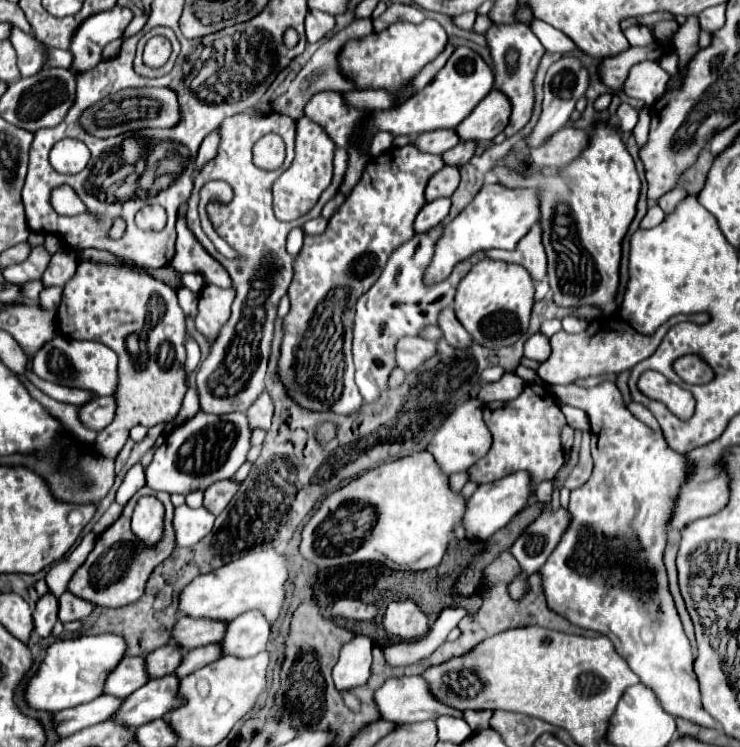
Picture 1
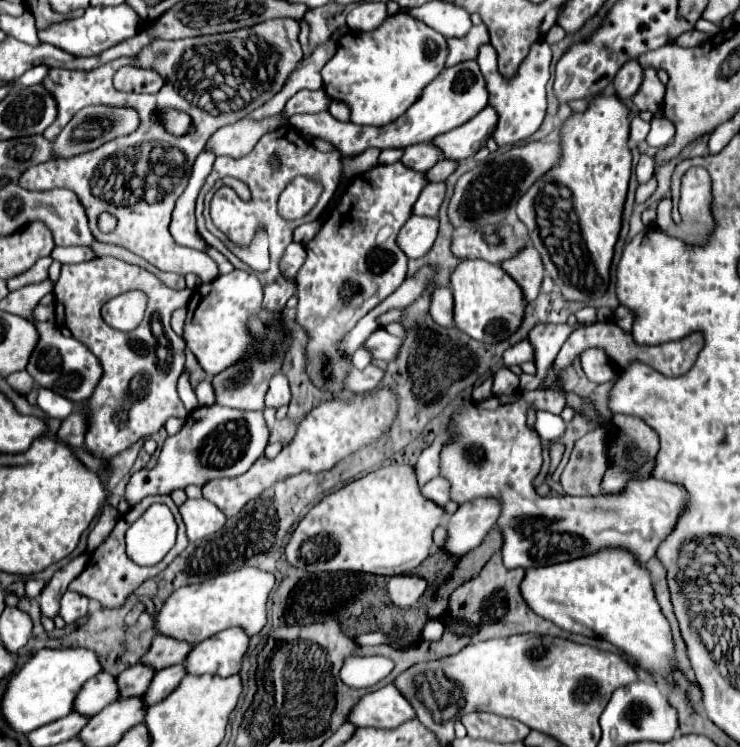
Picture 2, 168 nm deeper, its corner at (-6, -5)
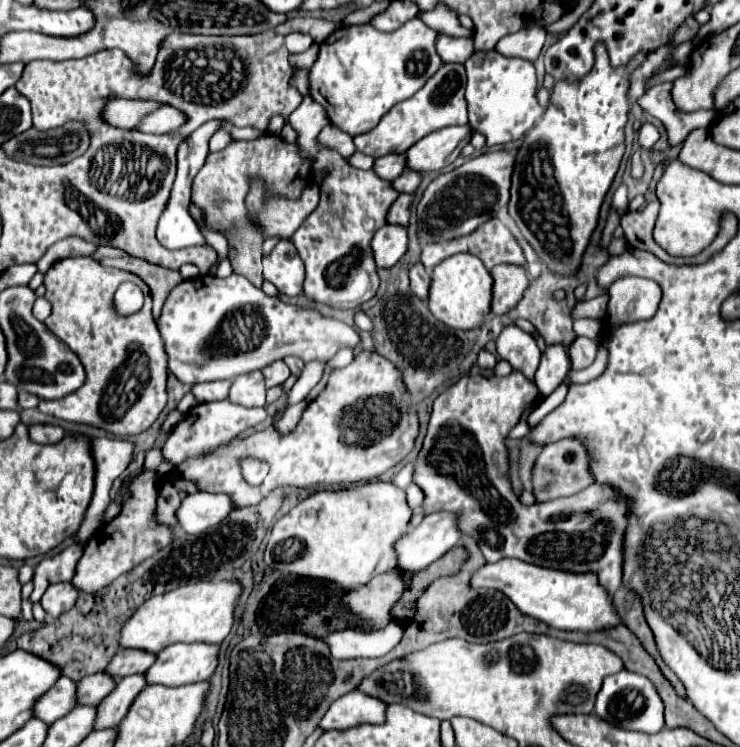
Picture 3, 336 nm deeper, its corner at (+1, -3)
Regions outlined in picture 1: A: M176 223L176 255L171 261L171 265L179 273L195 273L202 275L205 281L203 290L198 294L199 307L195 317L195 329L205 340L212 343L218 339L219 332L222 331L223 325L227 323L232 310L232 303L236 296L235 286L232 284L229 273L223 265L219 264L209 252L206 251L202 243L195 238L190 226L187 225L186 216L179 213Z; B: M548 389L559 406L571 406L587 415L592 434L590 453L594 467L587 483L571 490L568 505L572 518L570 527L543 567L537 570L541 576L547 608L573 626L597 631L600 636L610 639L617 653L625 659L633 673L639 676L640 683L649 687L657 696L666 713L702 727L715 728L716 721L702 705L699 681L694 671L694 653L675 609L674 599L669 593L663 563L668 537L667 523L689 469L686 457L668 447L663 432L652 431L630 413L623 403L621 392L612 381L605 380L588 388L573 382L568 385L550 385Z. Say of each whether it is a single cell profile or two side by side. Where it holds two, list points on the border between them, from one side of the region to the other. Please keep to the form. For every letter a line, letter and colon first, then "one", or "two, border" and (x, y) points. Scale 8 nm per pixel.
A: two, border (206, 284), (213, 283), (222, 287), (232, 285)
B: one

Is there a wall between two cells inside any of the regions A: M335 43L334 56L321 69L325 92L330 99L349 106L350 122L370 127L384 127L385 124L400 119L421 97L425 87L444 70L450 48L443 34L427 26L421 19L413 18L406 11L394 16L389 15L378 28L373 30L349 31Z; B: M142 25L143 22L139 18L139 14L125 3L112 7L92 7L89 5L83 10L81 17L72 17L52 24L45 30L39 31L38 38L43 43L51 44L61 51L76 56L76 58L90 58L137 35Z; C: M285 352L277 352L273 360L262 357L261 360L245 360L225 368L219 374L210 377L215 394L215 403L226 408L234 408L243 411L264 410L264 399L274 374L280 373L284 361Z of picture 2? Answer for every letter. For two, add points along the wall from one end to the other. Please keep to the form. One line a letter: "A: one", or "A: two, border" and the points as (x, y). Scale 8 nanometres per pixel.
A: one
B: one
C: one

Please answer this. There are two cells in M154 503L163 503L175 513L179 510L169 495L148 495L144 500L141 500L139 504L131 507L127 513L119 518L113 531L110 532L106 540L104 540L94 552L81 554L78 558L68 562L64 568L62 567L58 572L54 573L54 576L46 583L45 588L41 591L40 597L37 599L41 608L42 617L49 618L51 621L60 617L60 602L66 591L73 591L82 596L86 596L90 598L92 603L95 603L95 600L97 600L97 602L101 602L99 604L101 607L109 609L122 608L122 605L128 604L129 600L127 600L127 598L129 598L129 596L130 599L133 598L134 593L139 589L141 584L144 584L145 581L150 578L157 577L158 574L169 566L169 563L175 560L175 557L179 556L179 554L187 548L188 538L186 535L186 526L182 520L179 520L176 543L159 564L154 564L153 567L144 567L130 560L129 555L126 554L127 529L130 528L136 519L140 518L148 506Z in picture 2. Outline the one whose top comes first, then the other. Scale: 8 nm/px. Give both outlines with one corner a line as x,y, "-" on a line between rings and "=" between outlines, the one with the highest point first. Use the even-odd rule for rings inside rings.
148,495
144,500
141,500
139,504
131,507
127,513
119,518
113,531
110,532
106,540
104,540
94,552
89,553
90,558
87,562
87,566
85,566
85,570
82,570
81,575
77,576
77,578
69,584
68,591
77,592
77,594
86,596
87,598
90,598
92,603
95,603
95,600
97,600
97,602
101,602
99,604
101,607
109,609
122,608
122,605
128,604
129,600
127,600
127,598
129,598
129,596
130,599
133,598
134,593
139,589
141,584
144,584
145,581
150,578
157,577
158,574
163,572
163,570
169,566
169,563
175,560
175,557
179,556
179,554
187,548
188,538
186,535
186,526
182,520
179,520
176,543
159,564
154,564
153,567
144,567
139,566
139,564
135,564
133,560
130,560
129,555
126,554
127,529
130,528
131,524
133,524
136,519
140,518
145,510
147,510
148,506
154,503
163,503
175,513
179,510
178,506
175,505
175,502
169,495
=
89,552
81,554
78,558
68,562
64,568
55,572
51,580
46,583
37,599
42,617
49,618
51,621
60,617
61,598
68,591
69,584
81,575
82,570
85,570
89,558

